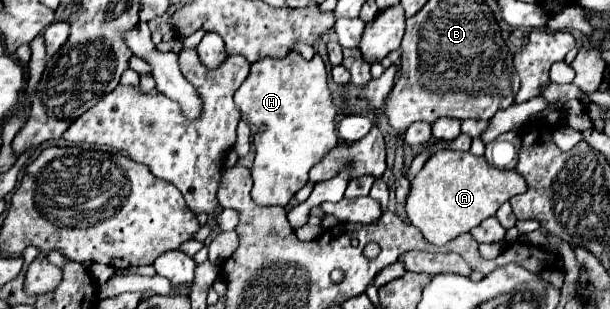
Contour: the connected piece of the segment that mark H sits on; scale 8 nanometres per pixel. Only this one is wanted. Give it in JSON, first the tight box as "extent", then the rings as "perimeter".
{"extent":[235,53,339,207],"perimeter":[[[289,53],[283,59],[261,59],[251,65],[249,77],[235,93],[235,105],[241,109],[241,119],[249,123],[255,143],[255,163],[253,163],[253,189],[251,197],[261,207],[279,205],[285,207],[293,199],[293,195],[309,181],[309,169],[325,157],[333,145],[339,143],[335,121],[337,107],[333,105],[331,93],[327,89],[327,71],[319,53],[313,55],[311,61],[305,61],[297,53]]]}

